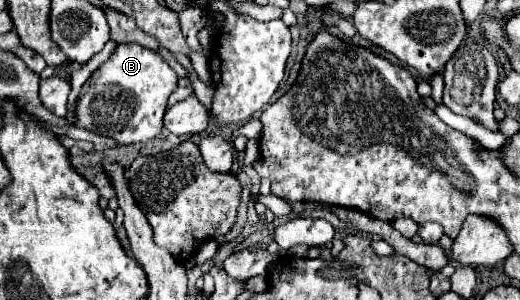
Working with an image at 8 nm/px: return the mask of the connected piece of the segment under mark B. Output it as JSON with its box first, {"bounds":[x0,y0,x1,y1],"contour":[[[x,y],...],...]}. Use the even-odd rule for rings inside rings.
{"bounds":[74,45,178,145],"contour":[[[118,45],[114,49],[114,53],[110,55],[110,59],[106,63],[102,63],[90,75],[90,79],[84,83],[82,91],[86,91],[86,93],[82,93],[78,97],[74,125],[88,129],[92,133],[104,135],[108,139],[114,139],[118,145],[146,143],[146,141],[158,137],[158,133],[162,131],[162,117],[166,111],[166,101],[168,101],[168,95],[176,87],[178,87],[178,75],[174,73],[174,69],[168,67],[168,63],[158,53],[154,53],[152,49],[146,49],[142,45]]]}

